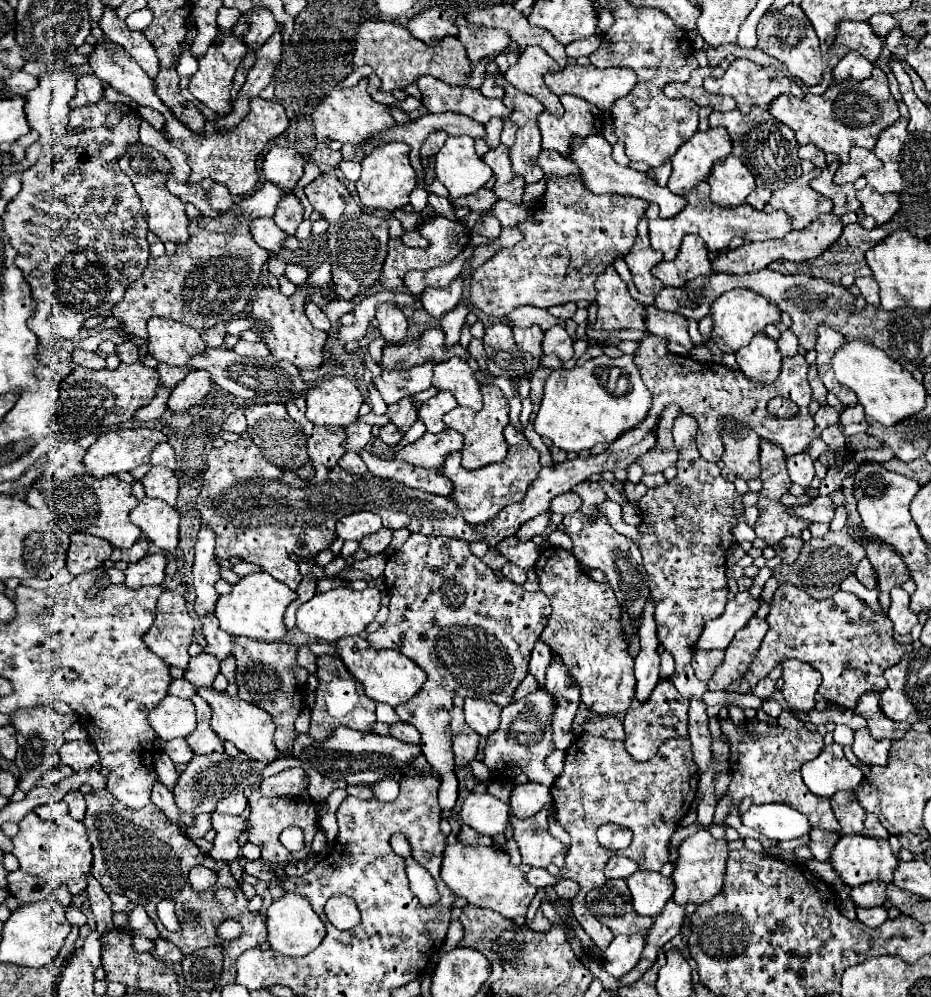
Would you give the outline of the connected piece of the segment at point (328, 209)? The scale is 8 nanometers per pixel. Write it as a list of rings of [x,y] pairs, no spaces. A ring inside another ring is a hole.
[[[330,172],[320,174],[312,184],[308,184],[304,188],[304,194],[312,208],[320,212],[324,220],[328,220],[326,250],[332,264],[334,292],[344,300],[362,296],[380,280],[382,266],[388,254],[388,222],[382,218],[366,216],[362,206],[348,192],[346,184]]]

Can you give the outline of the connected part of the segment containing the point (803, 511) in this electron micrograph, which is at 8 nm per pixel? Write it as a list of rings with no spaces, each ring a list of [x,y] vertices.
[[[818,496],[814,500],[810,500],[808,504],[790,506],[788,514],[798,516],[806,522],[824,522],[824,524],[828,524],[834,518],[834,506],[832,506],[832,500],[828,496]]]

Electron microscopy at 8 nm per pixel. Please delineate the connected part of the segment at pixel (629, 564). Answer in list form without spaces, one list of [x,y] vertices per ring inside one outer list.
[[[574,512],[574,514],[568,514],[562,522],[566,526],[566,534],[572,538],[574,546],[572,546],[572,554],[578,558],[578,562],[582,566],[586,566],[588,570],[592,568],[598,568],[604,572],[608,584],[612,586],[614,594],[616,594],[616,600],[620,604],[620,610],[622,614],[626,614],[632,624],[634,624],[634,630],[638,632],[638,626],[640,626],[640,616],[644,612],[644,606],[650,598],[650,588],[648,588],[648,574],[644,570],[644,564],[642,564],[642,556],[640,556],[640,550],[636,548],[636,544],[618,534],[606,518],[598,518],[596,522],[592,522],[588,516],[580,514],[580,512]]]

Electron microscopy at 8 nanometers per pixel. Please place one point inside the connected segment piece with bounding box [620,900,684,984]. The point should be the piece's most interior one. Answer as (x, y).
(668, 923)

